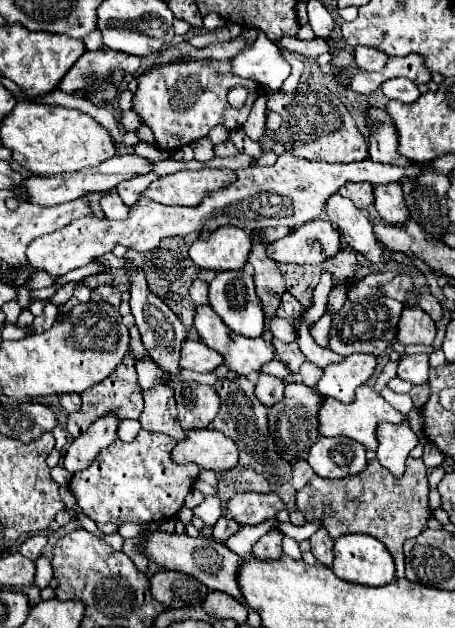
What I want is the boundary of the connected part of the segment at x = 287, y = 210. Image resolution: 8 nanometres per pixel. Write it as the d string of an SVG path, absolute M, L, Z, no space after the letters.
M286 151L278 157L278 161L272 167L258 167L252 165L250 169L238 169L236 181L230 183L230 187L224 187L222 191L214 191L214 195L208 195L202 199L198 207L168 207L156 201L150 201L146 197L140 197L134 207L130 207L130 215L124 221L110 221L110 219L90 219L82 217L74 223L66 225L60 231L54 231L50 235L38 237L30 243L26 257L32 267L44 269L54 277L66 275L68 271L88 265L90 261L98 259L100 255L112 251L116 245L126 245L128 249L136 251L154 251L158 249L162 239L168 237L184 237L190 233L198 233L202 239L206 239L212 231L234 225L242 227L246 231L264 229L264 227L276 227L286 225L290 229L296 229L308 221L314 221L322 215L324 203L330 195L338 193L338 189L346 181L368 181L372 185L380 183L400 183L402 177L416 177L420 173L420 165L410 165L406 169L374 163L370 159L358 161L358 163L320 163L320 161L308 161L302 157L296 157L294 153Z

